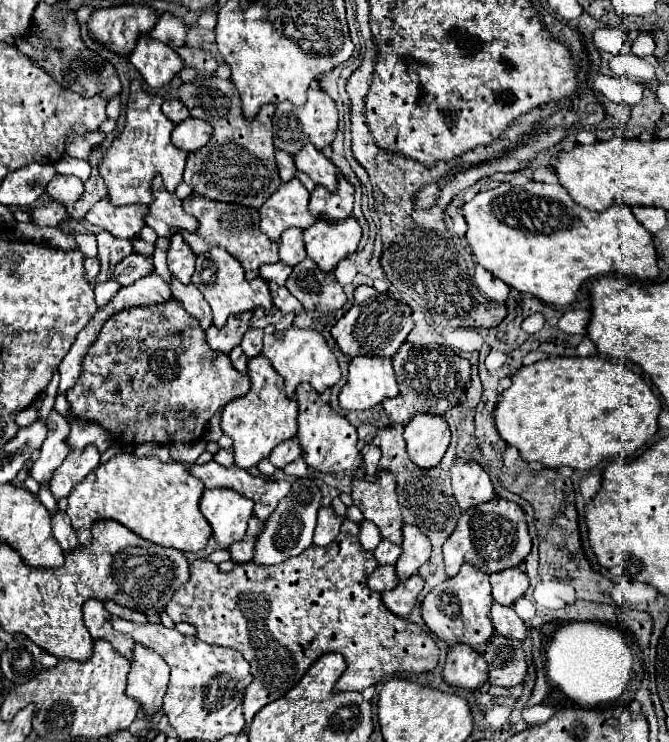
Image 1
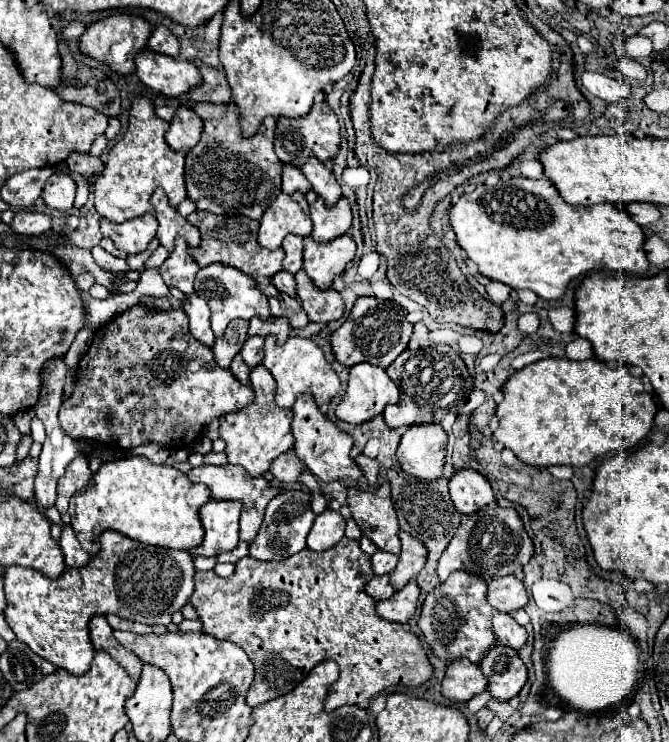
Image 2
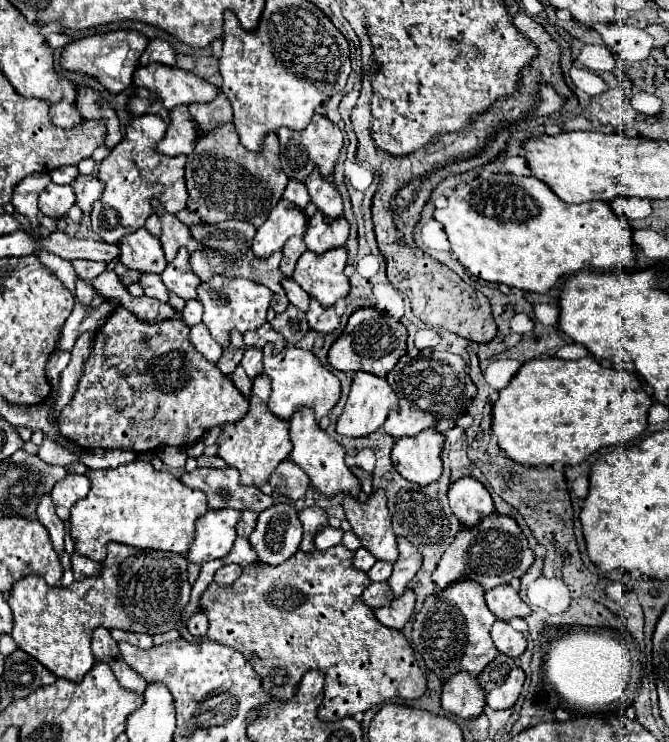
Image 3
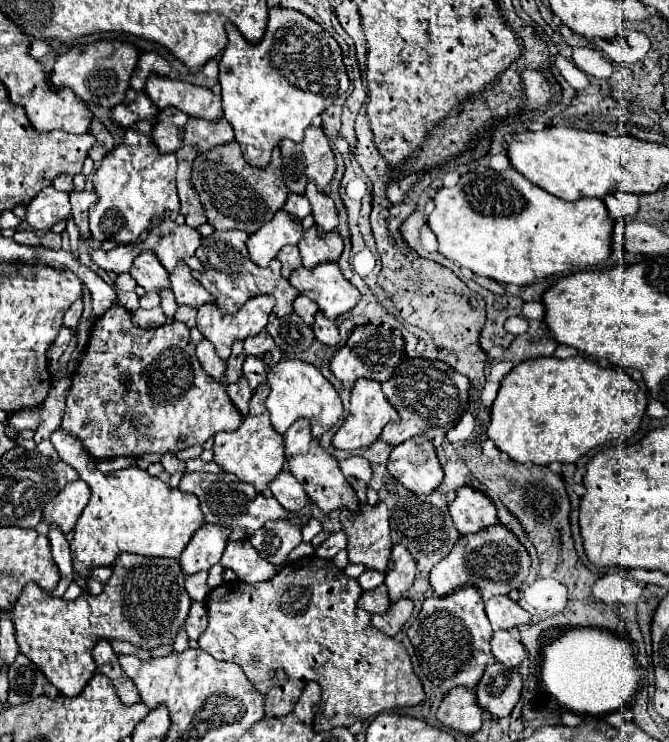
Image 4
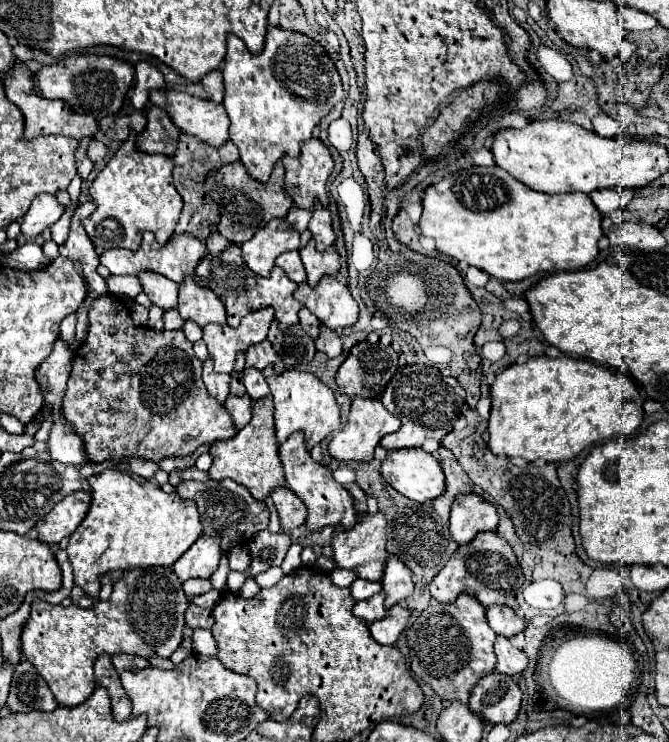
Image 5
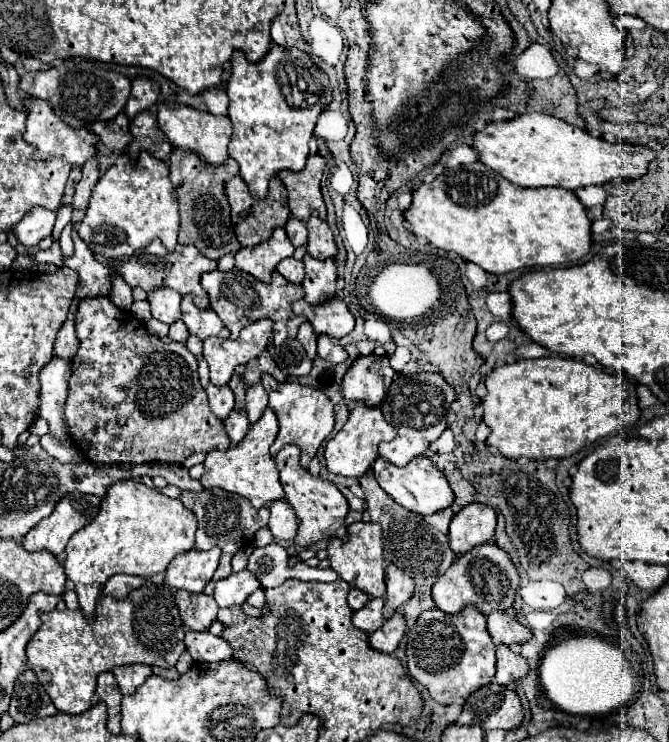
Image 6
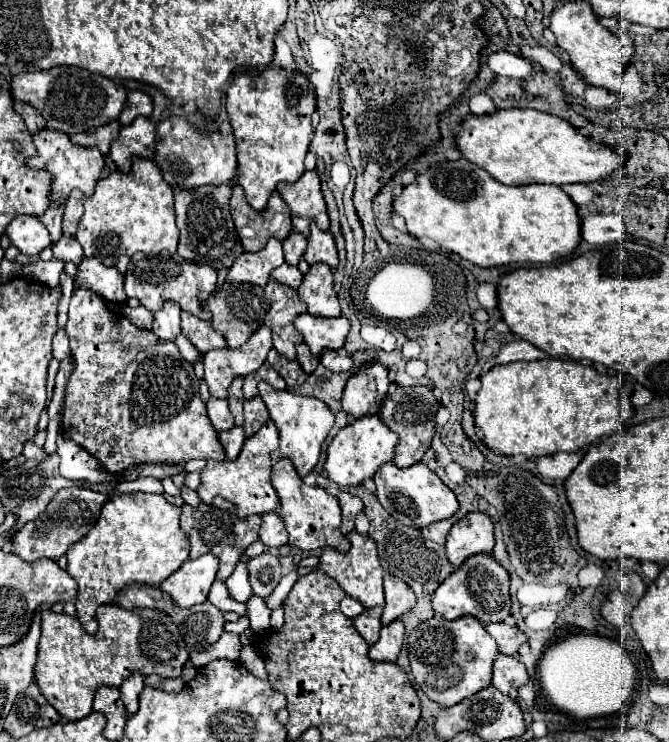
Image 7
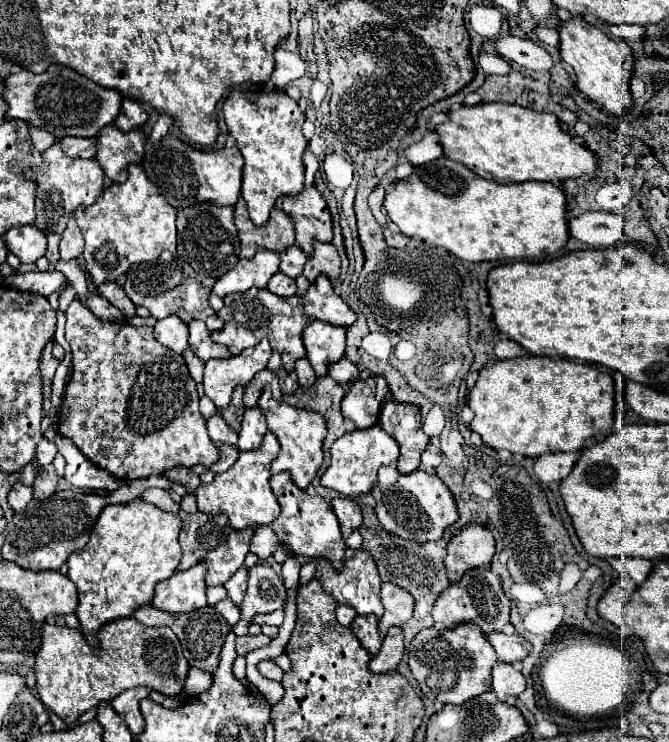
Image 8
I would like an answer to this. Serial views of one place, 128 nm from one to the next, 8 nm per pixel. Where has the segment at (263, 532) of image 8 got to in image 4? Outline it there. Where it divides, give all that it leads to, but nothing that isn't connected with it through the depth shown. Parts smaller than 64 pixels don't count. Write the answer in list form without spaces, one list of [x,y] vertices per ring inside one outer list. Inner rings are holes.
[[[282,470],[272,482],[270,482],[270,490],[274,494],[274,498],[286,508],[286,510],[292,510],[292,512],[298,512],[308,496],[304,492],[304,486],[294,480],[294,476],[288,472],[288,470]]]

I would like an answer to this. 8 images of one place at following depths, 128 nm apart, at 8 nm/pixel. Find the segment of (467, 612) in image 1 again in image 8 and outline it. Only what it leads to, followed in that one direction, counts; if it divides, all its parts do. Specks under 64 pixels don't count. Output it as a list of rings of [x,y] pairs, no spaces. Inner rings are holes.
[[[460,624],[452,630],[420,630],[408,650],[408,664],[422,694],[440,704],[464,704],[468,698],[490,690],[490,672],[496,660],[494,648],[476,624]]]

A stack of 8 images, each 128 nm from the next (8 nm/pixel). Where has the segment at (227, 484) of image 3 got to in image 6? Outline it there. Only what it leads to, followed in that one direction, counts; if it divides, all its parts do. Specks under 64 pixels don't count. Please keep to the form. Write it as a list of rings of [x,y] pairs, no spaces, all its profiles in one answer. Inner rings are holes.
[[[214,488],[214,490],[202,490],[202,492],[182,492],[180,500],[186,508],[190,508],[196,518],[198,518],[198,530],[196,530],[196,548],[204,550],[204,548],[212,548],[212,546],[220,546],[222,548],[222,556],[220,556],[220,566],[214,574],[214,582],[218,582],[220,578],[226,578],[232,574],[230,568],[230,560],[232,556],[248,546],[254,540],[254,534],[264,528],[268,524],[268,508],[252,508],[252,504],[248,504],[248,500],[244,500],[244,496],[236,496],[232,492],[224,492],[224,488]]]

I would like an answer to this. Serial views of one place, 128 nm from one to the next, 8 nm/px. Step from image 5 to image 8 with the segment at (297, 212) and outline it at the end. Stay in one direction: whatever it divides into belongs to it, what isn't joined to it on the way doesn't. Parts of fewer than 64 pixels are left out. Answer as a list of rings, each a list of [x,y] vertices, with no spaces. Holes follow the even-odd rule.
[[[296,244],[288,246],[284,252],[280,252],[280,272],[284,272],[286,276],[296,278],[302,272],[302,266],[306,262],[306,254],[300,252],[300,248],[296,248]]]

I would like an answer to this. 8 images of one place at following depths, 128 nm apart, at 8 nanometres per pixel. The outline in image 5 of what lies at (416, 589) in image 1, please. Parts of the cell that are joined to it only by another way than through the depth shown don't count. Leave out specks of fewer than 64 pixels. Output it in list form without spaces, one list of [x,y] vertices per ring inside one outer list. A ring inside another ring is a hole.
[[[396,604],[386,612],[382,620],[370,624],[370,634],[378,644],[396,644],[400,632],[406,628],[408,618],[410,618],[408,608]]]

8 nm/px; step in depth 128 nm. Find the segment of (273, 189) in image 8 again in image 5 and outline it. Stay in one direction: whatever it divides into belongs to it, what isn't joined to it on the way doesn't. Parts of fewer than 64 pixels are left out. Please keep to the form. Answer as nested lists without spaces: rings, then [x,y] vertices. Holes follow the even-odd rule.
[[[268,26],[266,44],[260,54],[250,54],[238,36],[228,34],[228,52],[224,58],[222,74],[226,90],[224,108],[230,116],[230,140],[238,146],[240,160],[246,166],[248,174],[258,182],[266,182],[270,178],[274,164],[284,154],[298,156],[300,142],[310,138],[312,128],[332,110],[334,104],[338,104],[344,98],[340,74],[326,48],[302,32],[284,30],[280,26]]]

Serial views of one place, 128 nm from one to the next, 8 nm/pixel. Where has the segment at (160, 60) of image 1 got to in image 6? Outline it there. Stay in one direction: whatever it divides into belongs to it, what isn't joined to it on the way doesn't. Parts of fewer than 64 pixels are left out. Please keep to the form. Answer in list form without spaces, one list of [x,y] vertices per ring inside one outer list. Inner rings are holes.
[[[158,104],[158,124],[174,148],[192,150],[210,164],[226,162],[228,142],[232,136],[232,124],[228,116],[214,116],[210,112],[202,112],[186,104],[178,104],[174,108],[170,108],[168,104]]]

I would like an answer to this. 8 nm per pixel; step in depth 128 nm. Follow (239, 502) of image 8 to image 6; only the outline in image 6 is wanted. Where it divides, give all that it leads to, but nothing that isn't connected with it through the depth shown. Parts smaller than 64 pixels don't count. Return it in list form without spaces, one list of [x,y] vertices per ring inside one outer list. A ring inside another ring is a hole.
[[[266,408],[264,414],[260,416],[260,420],[256,420],[256,424],[252,424],[252,428],[244,436],[244,440],[240,440],[240,444],[230,446],[224,452],[212,450],[206,454],[206,460],[204,460],[206,470],[204,470],[204,476],[200,478],[202,486],[204,488],[220,486],[228,492],[240,494],[240,496],[248,498],[254,508],[262,508],[268,502],[284,498],[280,474],[276,472],[276,462],[274,462],[274,456],[270,454],[270,446],[276,438],[276,432],[278,432],[276,414],[272,412],[272,408]]]

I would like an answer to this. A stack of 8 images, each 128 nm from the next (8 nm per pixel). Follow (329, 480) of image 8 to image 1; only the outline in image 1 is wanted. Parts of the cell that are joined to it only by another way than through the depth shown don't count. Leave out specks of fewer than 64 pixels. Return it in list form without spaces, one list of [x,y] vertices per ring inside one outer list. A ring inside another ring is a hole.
[[[358,356],[350,362],[348,382],[340,392],[340,408],[368,410],[384,398],[398,396],[392,358]]]

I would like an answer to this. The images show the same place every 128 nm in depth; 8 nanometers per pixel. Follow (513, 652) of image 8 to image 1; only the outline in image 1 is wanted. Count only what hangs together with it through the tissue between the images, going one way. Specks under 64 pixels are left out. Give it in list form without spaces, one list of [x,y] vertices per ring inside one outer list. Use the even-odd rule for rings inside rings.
[[[512,566],[502,572],[490,574],[490,584],[494,600],[498,604],[512,606],[528,590],[528,576],[518,566]]]

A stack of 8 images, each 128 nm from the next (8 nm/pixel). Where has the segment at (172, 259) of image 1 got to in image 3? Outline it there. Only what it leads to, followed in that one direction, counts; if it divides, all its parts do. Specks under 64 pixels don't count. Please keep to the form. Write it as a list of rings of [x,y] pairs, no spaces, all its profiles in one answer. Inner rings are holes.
[[[180,248],[180,252],[176,254],[176,258],[160,274],[164,286],[170,292],[174,292],[180,298],[184,298],[184,300],[196,298],[196,286],[200,284],[200,278],[192,272],[188,258],[190,258],[188,250]]]

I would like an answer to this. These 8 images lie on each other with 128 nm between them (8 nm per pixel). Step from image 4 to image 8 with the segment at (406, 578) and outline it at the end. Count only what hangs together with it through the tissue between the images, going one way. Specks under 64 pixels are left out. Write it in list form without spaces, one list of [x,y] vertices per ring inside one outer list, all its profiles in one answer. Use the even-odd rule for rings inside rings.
[[[382,584],[382,604],[384,604],[384,616],[378,622],[380,636],[386,636],[386,630],[390,626],[402,626],[414,610],[414,600],[408,592],[398,588],[396,584]]]

